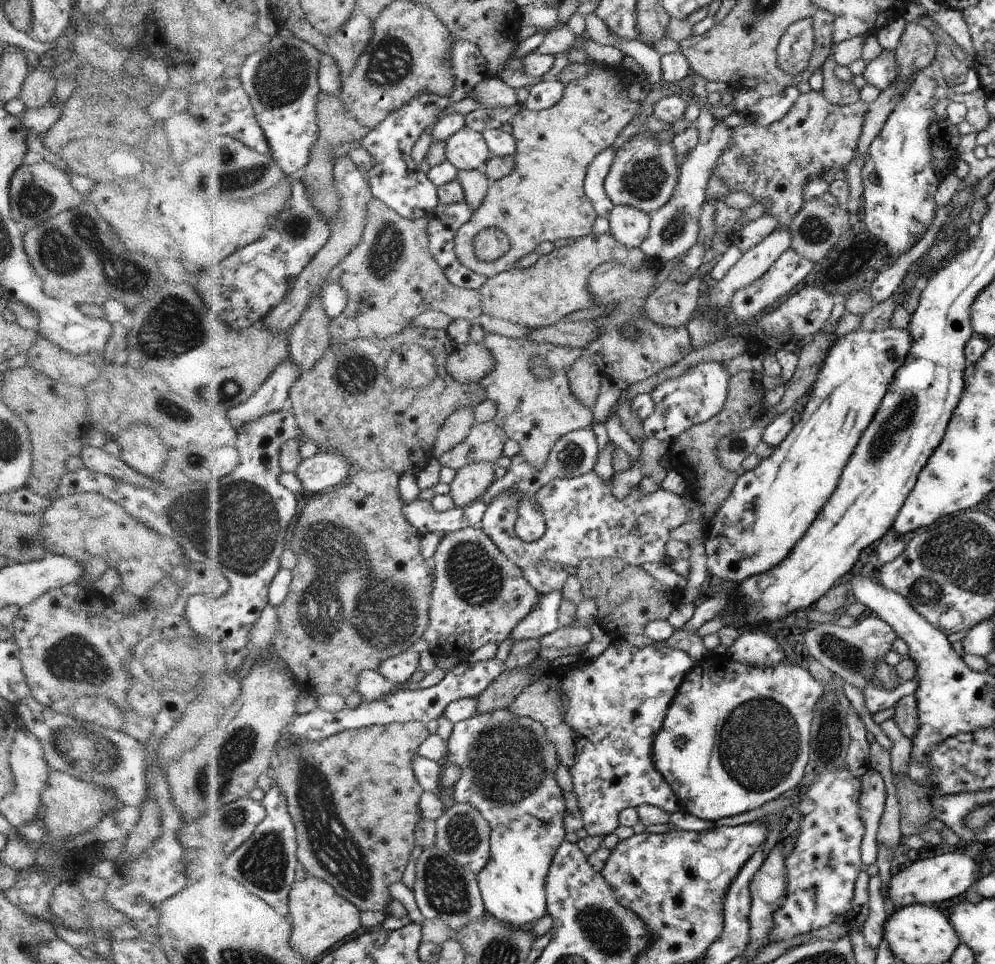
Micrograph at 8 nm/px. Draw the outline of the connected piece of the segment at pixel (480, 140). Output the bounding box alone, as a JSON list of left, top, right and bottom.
[447,126,491,171]

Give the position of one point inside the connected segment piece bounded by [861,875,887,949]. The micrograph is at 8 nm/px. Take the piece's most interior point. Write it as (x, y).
(872, 930)

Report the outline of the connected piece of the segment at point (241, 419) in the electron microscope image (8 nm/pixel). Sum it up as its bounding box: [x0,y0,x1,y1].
[229,360,302,426]

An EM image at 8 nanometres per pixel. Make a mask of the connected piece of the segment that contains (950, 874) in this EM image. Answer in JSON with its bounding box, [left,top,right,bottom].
[888,852,978,909]

